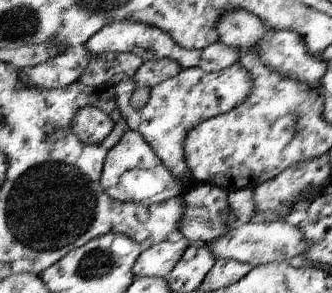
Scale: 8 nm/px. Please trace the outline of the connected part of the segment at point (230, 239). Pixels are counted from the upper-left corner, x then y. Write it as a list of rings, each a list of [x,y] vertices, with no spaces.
[[[283,218],[269,223],[241,223],[234,224],[232,230],[228,230],[226,234],[218,236],[216,240],[212,240],[207,244],[208,248],[213,252],[213,256],[217,259],[230,258],[250,264],[250,266],[258,266],[263,264],[280,264],[286,262],[287,259],[304,254],[304,250],[308,248],[308,244],[304,242],[304,234],[298,226],[293,226]]]

